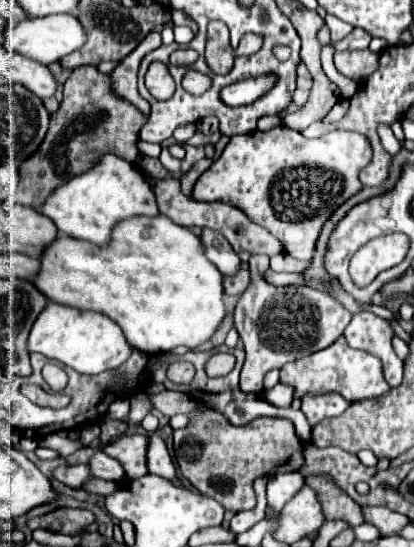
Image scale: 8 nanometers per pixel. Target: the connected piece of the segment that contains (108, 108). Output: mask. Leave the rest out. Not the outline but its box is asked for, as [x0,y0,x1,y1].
[17,64,143,208]

